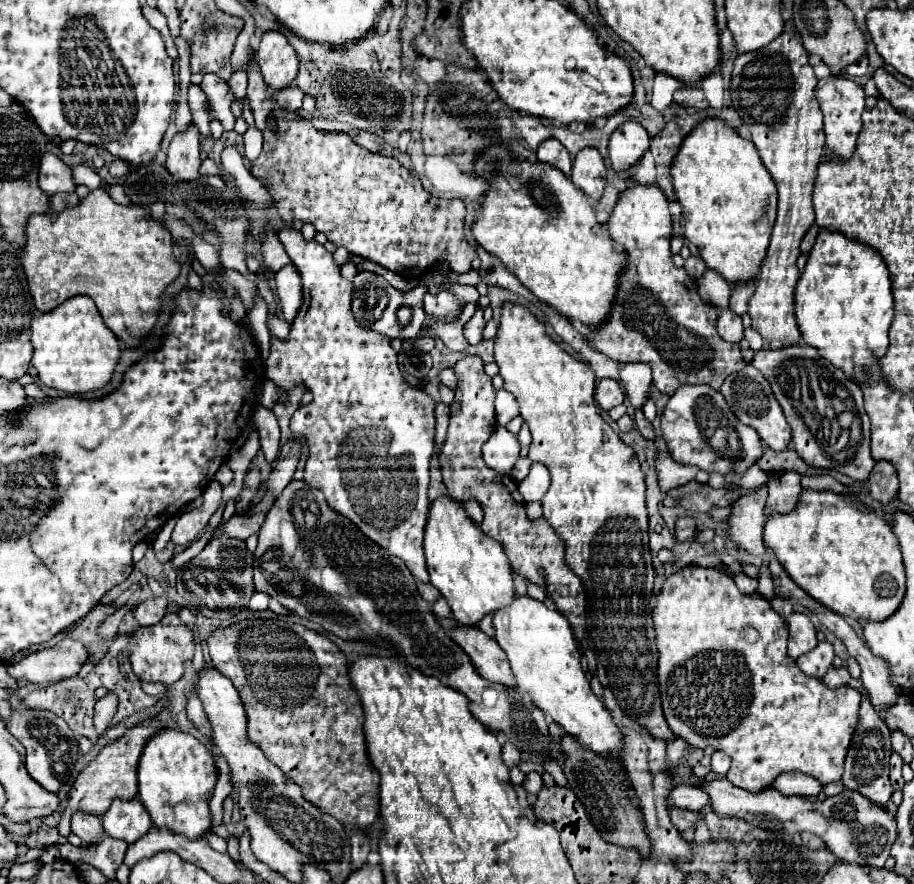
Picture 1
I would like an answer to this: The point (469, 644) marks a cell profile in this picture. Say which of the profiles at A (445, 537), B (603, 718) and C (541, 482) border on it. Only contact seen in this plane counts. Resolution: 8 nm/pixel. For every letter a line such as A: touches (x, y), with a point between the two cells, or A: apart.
A: touches (467, 625)
B: touches (507, 659)
C: apart

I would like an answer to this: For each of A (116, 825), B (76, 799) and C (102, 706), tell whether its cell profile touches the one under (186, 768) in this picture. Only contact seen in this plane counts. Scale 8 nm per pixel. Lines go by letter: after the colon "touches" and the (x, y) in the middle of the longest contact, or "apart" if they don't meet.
A: touches (146, 810)
B: touches (139, 758)
C: apart

